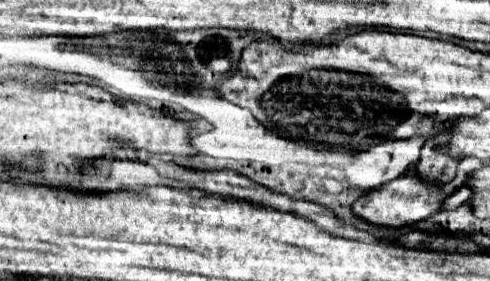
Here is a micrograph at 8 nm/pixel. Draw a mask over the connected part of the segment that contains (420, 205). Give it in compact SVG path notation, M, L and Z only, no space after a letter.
M408 172L388 184L384 184L378 190L366 192L352 204L352 212L374 224L374 226L390 226L390 228L402 228L402 226L412 226L420 220L426 220L434 212L438 212L448 196L448 186L438 186L438 184L426 184L422 182L414 172Z

